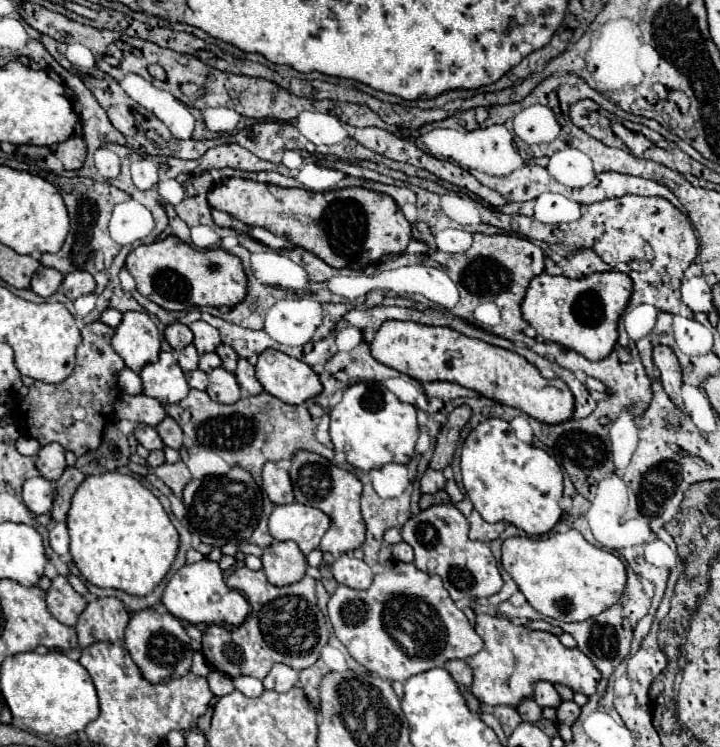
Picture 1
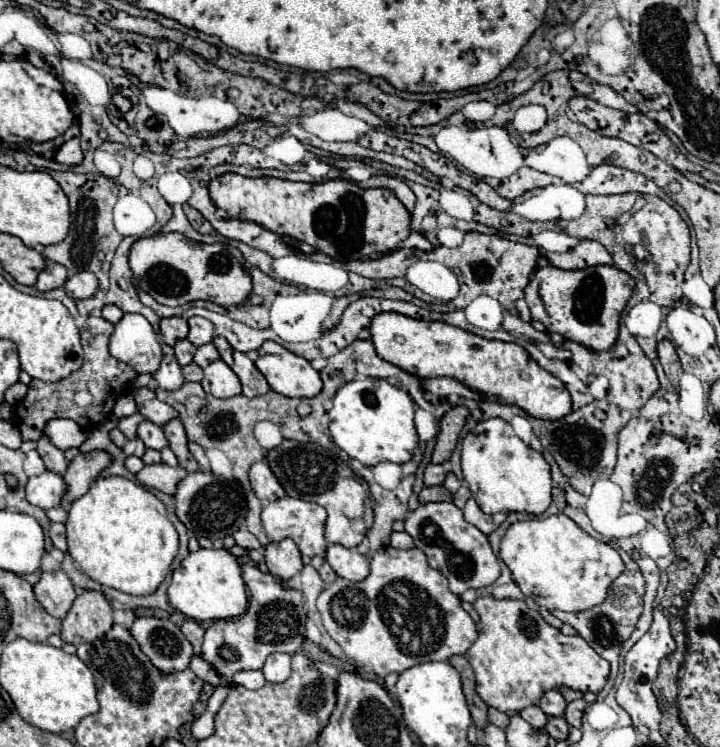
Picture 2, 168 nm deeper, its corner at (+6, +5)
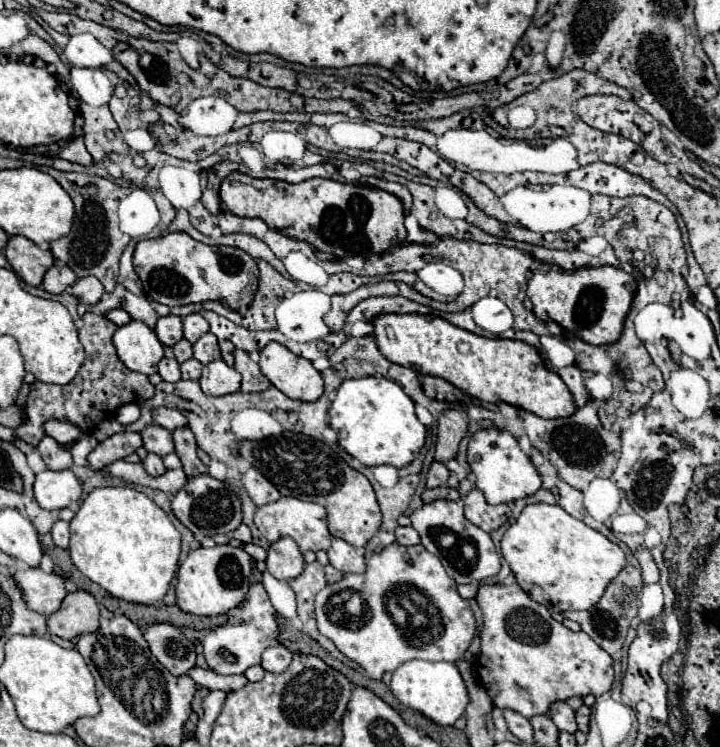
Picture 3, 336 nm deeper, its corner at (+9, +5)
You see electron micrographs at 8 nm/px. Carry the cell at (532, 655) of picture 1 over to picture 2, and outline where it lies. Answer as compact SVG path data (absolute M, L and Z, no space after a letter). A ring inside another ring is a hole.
M479 596L475 600L479 612L479 638L467 650L467 660L477 678L477 694L491 708L507 716L519 714L523 708L535 706L543 692L561 686L579 692L601 692L611 666L603 660L579 634L565 636L559 628L549 626L543 616L523 600L497 600Z

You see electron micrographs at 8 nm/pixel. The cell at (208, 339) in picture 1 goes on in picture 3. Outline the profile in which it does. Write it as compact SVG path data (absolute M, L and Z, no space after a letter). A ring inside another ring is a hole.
M190 314L190 316L184 318L184 338L188 342L194 344L208 330L210 330L210 326L208 326L208 322L200 314Z

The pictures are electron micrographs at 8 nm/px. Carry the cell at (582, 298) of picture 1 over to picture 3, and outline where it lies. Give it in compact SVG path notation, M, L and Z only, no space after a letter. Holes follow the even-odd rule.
M542 264L528 280L528 298L532 312L544 322L556 322L566 330L574 330L588 344L614 344L620 338L624 318L636 292L636 280L616 266L562 270L554 264Z

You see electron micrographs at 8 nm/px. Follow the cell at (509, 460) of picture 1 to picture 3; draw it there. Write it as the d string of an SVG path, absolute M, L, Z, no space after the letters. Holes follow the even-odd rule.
M500 428L478 430L468 442L466 456L468 456L470 472L476 478L474 484L484 494L488 504L516 502L520 498L536 494L542 486L542 478L534 468L532 460L520 450L518 440L508 430L500 430Z

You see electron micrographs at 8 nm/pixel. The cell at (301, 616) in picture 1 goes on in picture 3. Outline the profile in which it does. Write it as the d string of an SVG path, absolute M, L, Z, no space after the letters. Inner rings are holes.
M252 582L244 606L230 610L226 624L210 630L202 640L204 658L210 670L214 670L216 674L244 674L250 666L260 664L260 656L268 646L278 644L278 634L278 616L274 606L270 604L268 592L260 582Z

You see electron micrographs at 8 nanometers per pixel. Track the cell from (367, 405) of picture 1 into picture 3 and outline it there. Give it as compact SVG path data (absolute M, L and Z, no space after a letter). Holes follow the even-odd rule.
M382 376L344 380L330 408L330 428L338 434L338 444L366 466L392 464L396 468L402 468L418 456L420 448L426 442L426 428L418 422L414 414L414 402L404 394L404 390L396 382Z

